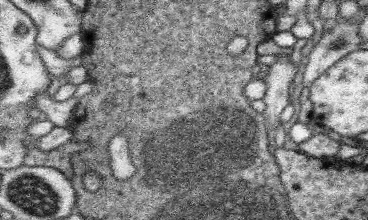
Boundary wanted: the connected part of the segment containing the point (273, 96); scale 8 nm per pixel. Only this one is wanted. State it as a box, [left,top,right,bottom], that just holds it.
[264,55,298,128]

